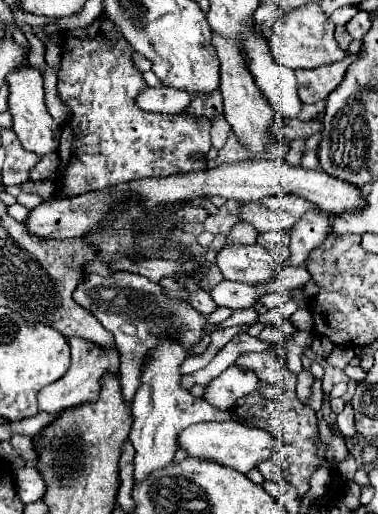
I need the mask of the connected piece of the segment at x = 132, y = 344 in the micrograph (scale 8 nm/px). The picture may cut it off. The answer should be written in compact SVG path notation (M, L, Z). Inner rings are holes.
M127 271L113 273L111 277L101 277L95 273L87 273L83 281L73 291L75 303L91 311L99 323L113 335L115 345L121 353L121 385L123 395L131 403L135 389L139 387L139 369L141 361L145 361L151 347L157 345L157 337L175 337L189 351L195 341L199 341L199 333L203 333L203 321L207 317L199 317L191 305L183 305L175 299L169 299L161 285L149 281L147 277L133 275Z

